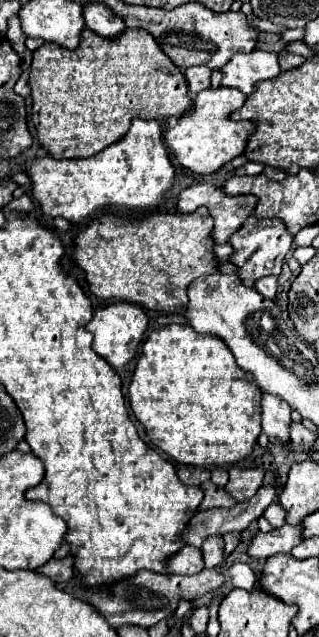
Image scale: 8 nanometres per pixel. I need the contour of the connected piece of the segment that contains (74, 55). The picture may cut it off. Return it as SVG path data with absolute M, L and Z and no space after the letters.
M89 29L81 33L77 49L69 51L55 43L43 43L33 51L29 87L33 97L33 125L37 129L39 143L51 157L57 159L81 159L97 155L117 139L125 135L133 117L143 119L171 119L181 117L193 103L187 93L187 81L177 65L161 51L153 35L145 29L127 29L113 39L105 39Z

